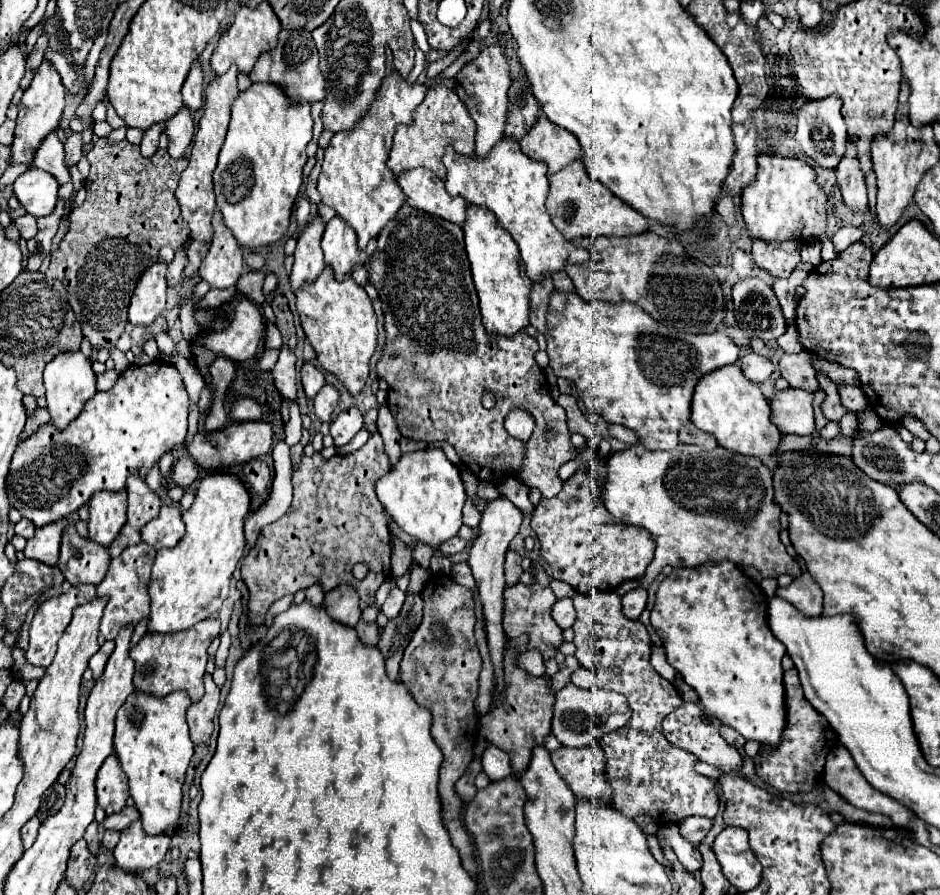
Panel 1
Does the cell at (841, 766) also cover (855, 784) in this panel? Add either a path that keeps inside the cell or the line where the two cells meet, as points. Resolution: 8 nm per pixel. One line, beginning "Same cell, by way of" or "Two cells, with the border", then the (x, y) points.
Same cell, by way of (849, 769)

